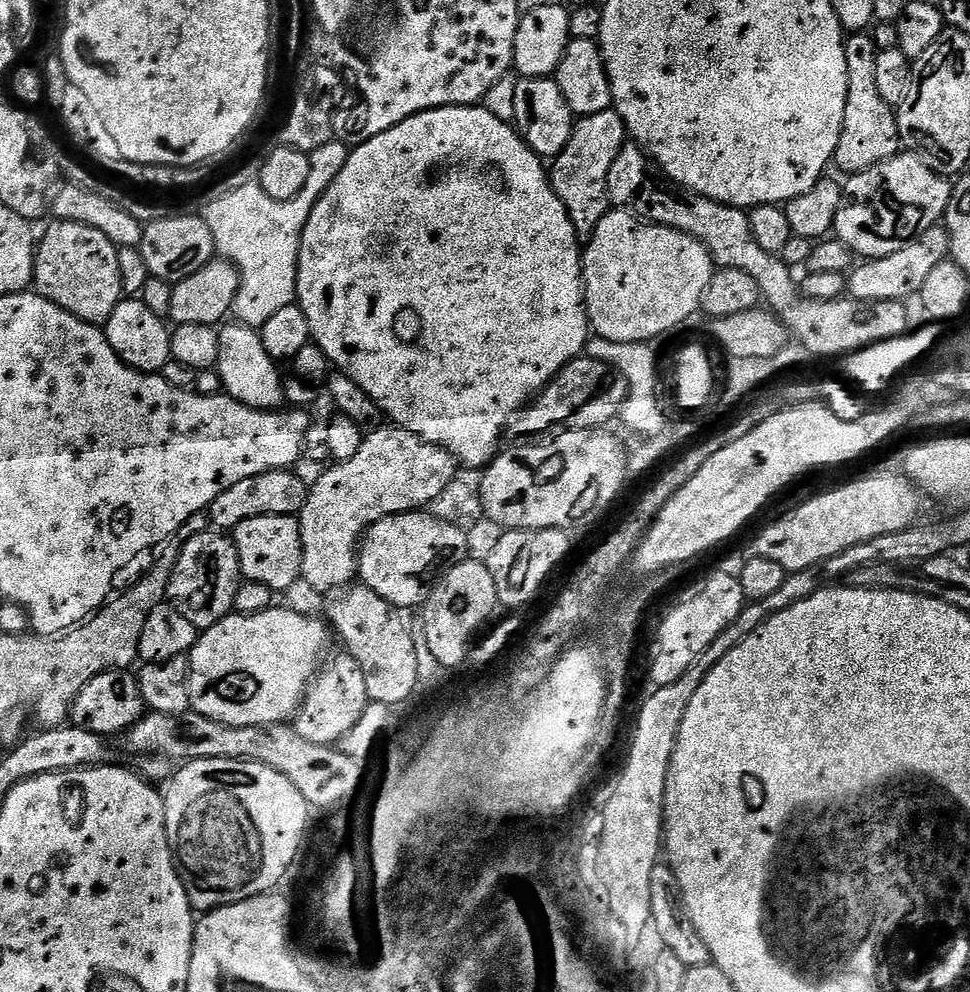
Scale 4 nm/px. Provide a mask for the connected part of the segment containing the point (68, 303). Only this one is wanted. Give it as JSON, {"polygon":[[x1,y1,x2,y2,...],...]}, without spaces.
{"polygon":[[57,219,51,223,36,245,36,265,32,275,34,290,79,320,97,326,107,324,110,314,114,314,114,306,118,306,124,296,122,274,118,274,120,249,106,238,106,234,94,230,94,226]]}

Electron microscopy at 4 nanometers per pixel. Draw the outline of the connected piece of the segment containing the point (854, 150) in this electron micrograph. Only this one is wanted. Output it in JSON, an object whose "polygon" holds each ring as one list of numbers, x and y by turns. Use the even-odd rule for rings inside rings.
{"polygon":[[867,31,849,35,845,39,844,49,848,93,846,114,842,118,842,134,838,138,834,164,835,167,840,167,844,174,851,174,870,170,870,166,878,166,878,162,886,162,894,158,901,151,902,145,896,121,896,109,882,99,882,94,874,82,880,49]]}

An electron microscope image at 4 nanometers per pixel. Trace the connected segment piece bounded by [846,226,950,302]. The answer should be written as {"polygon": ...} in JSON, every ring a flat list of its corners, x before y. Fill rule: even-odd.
{"polygon":[[937,226,926,230,918,238,906,242,902,250,894,250,894,254,886,254,886,258,878,258,853,267,846,276,846,292,851,299,866,302,886,302,887,300,905,301,922,290,922,282,935,268,949,259,948,230]]}

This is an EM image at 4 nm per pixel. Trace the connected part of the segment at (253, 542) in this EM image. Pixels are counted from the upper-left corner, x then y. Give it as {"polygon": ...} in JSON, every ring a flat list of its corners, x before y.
{"polygon":[[259,516,246,518,234,529,234,543,244,580,262,582,280,594,302,580,302,534,295,516]]}

